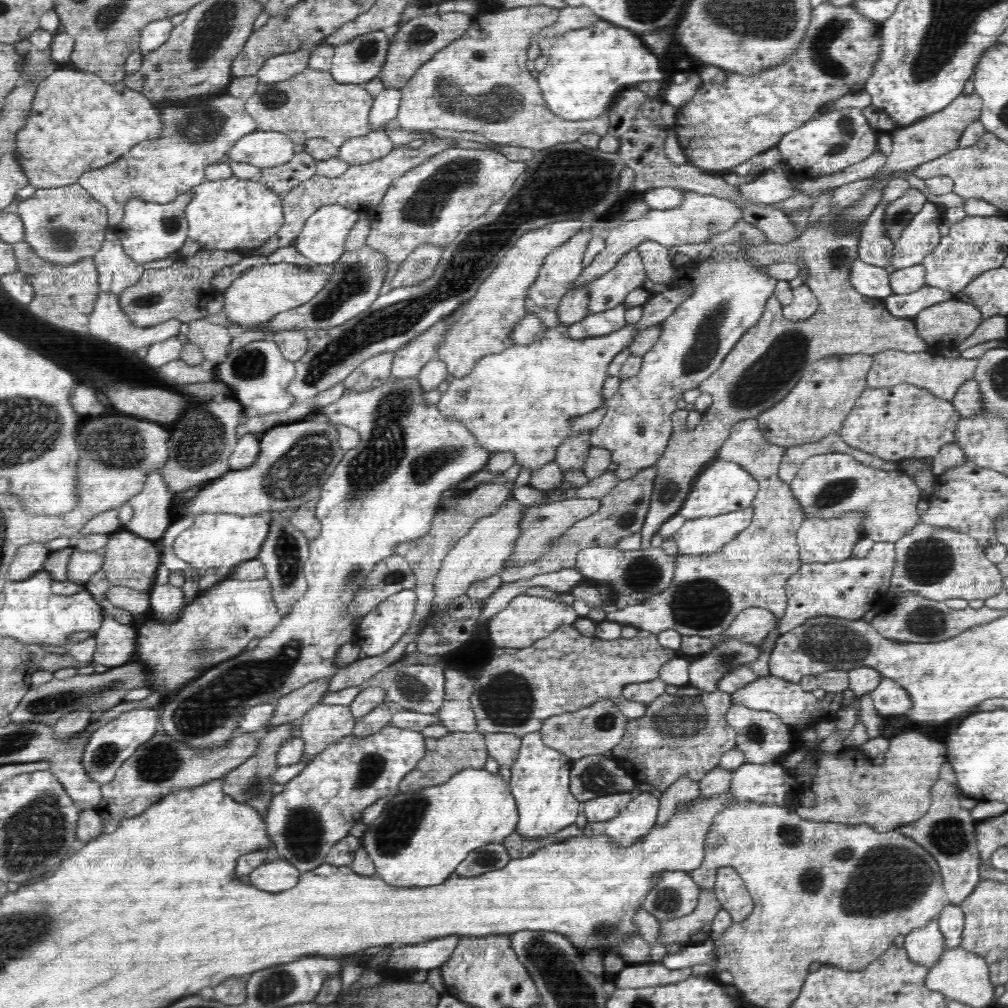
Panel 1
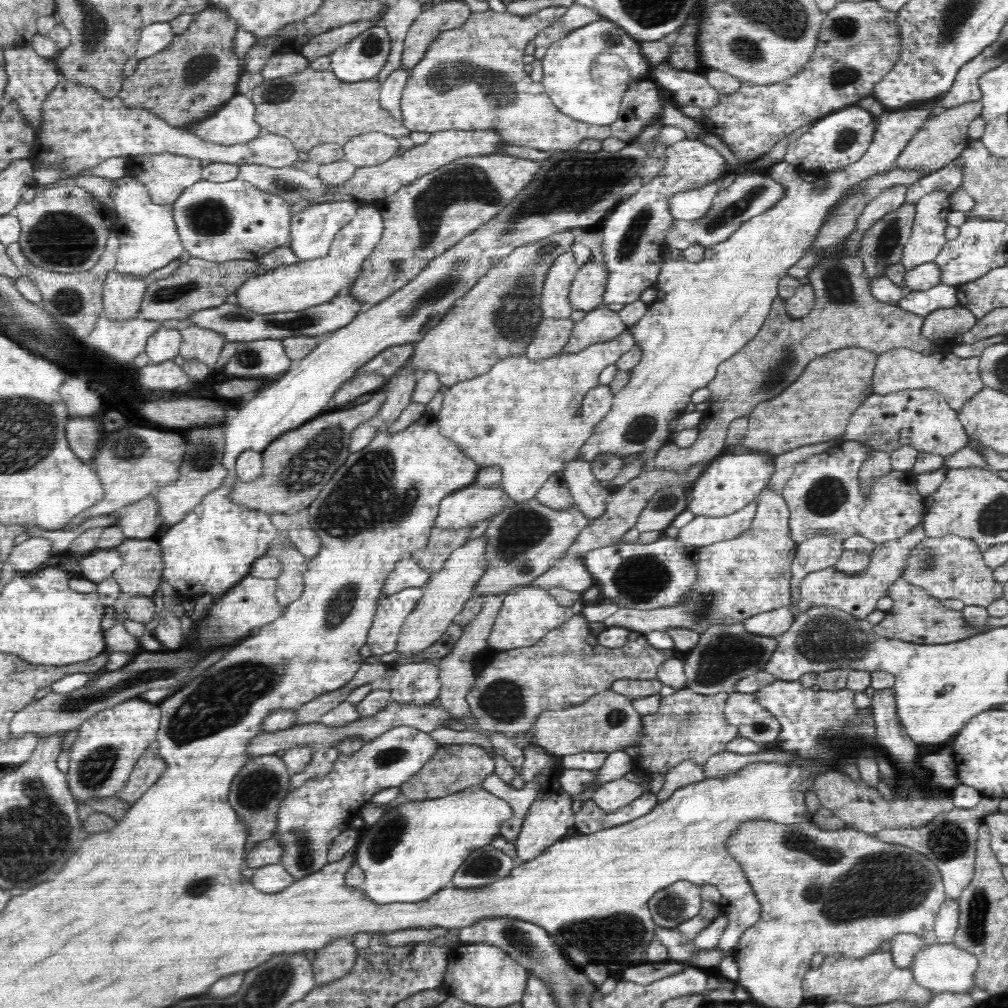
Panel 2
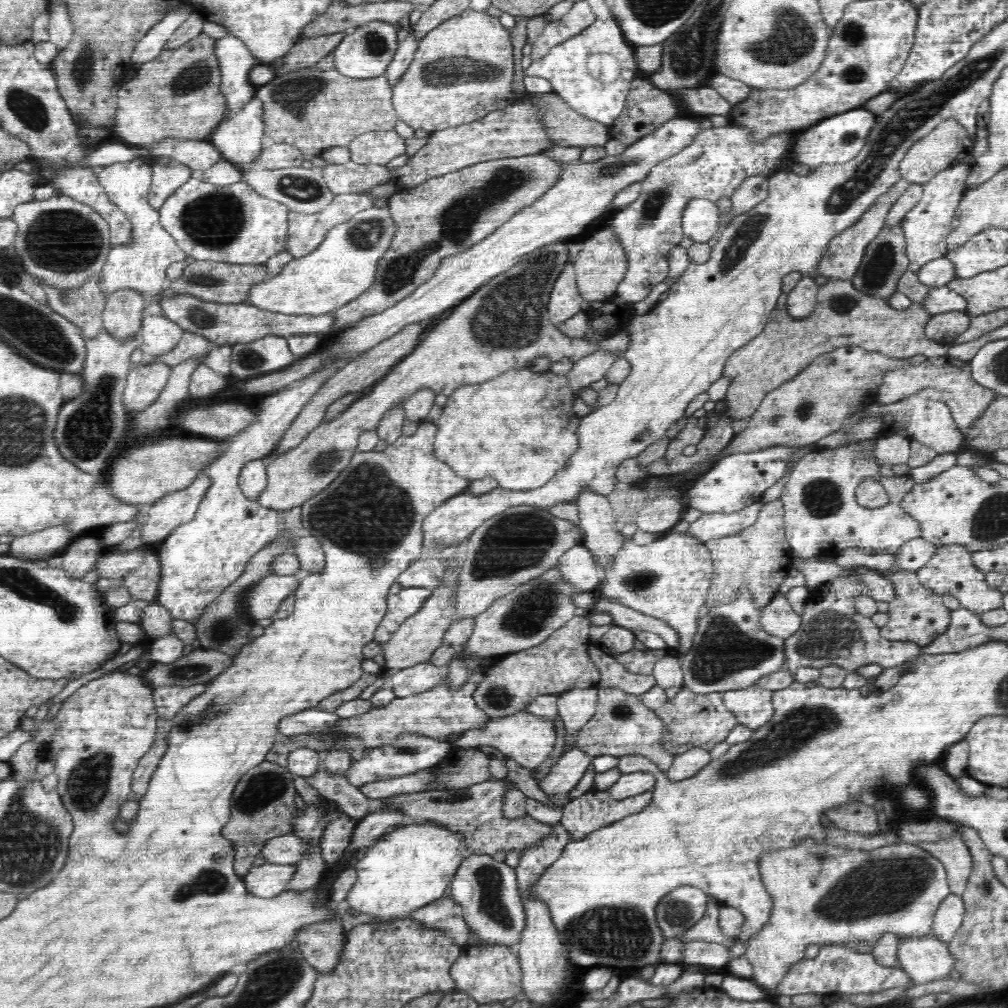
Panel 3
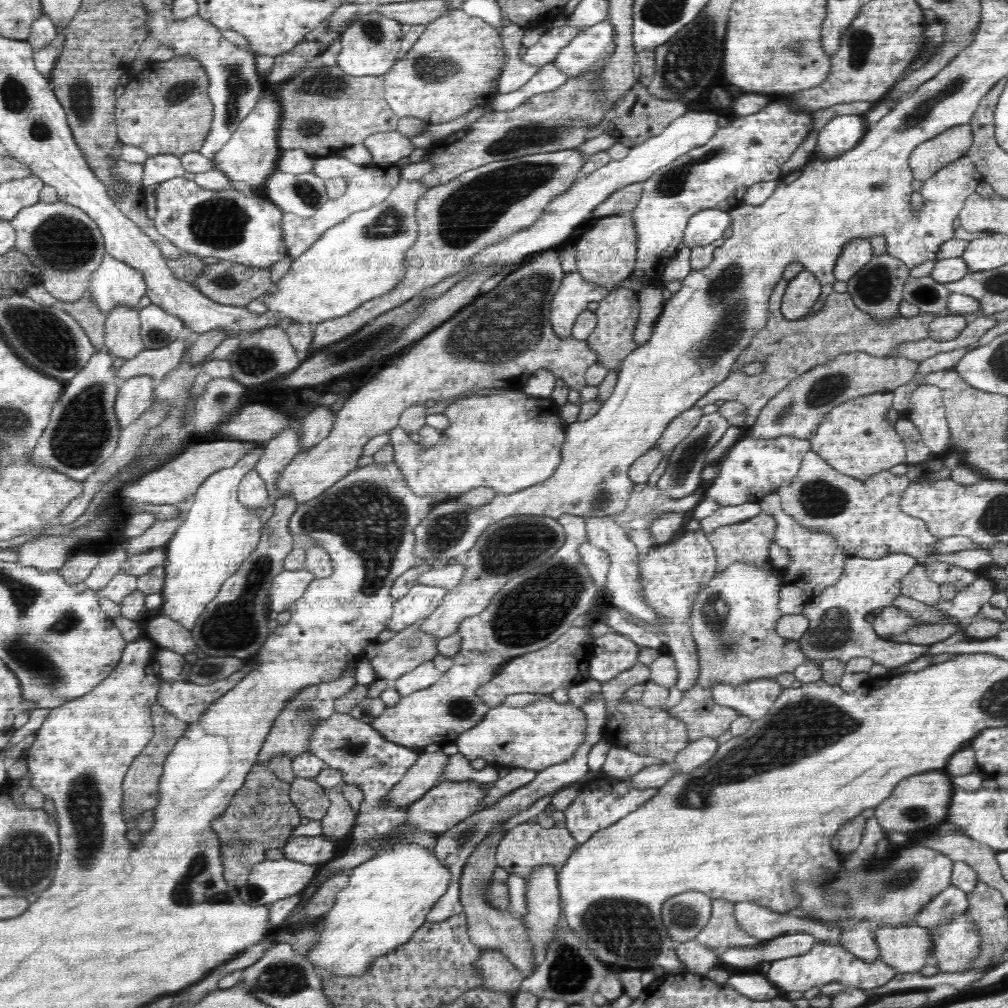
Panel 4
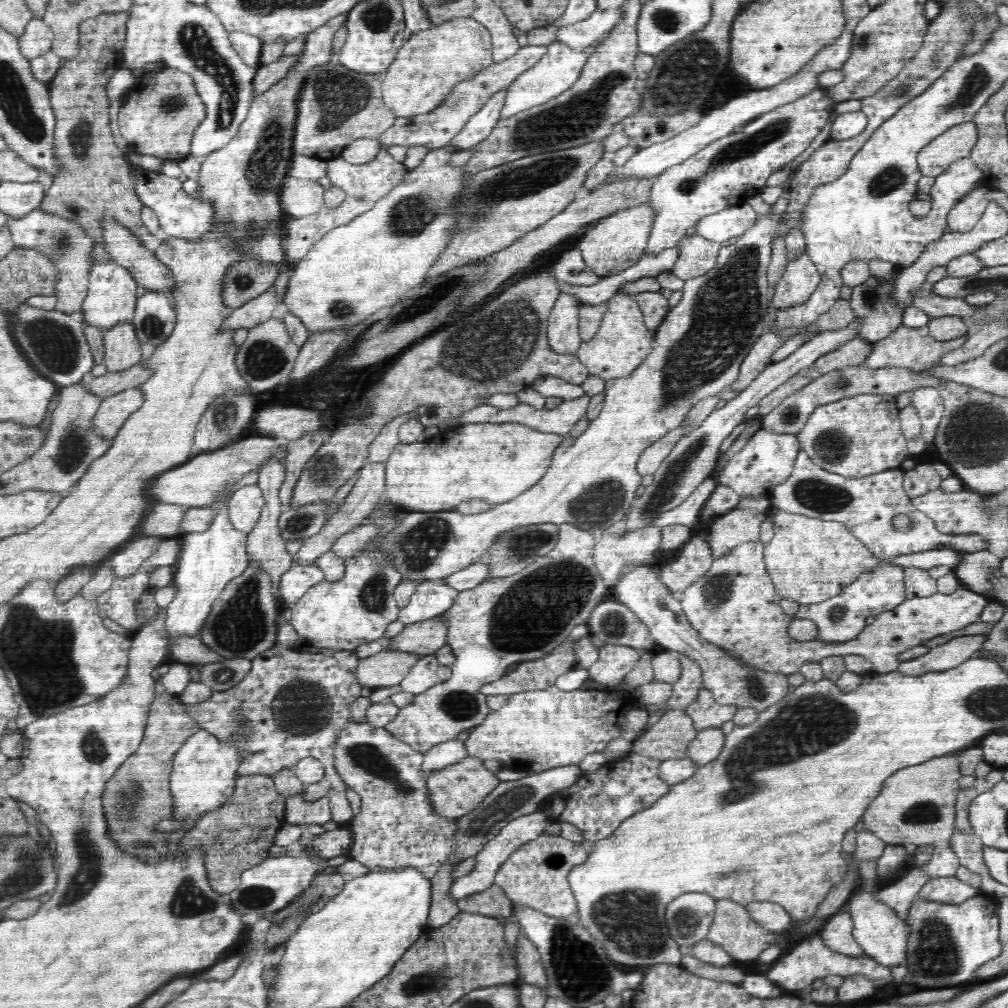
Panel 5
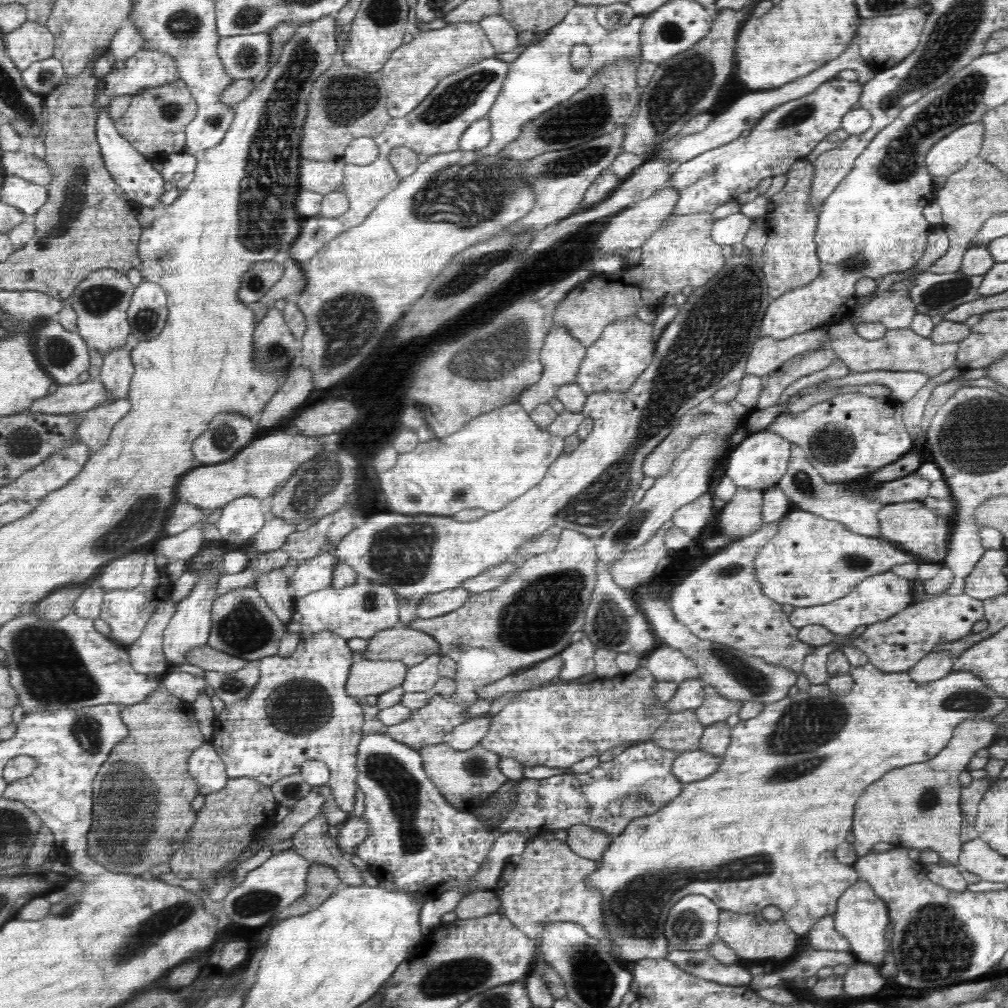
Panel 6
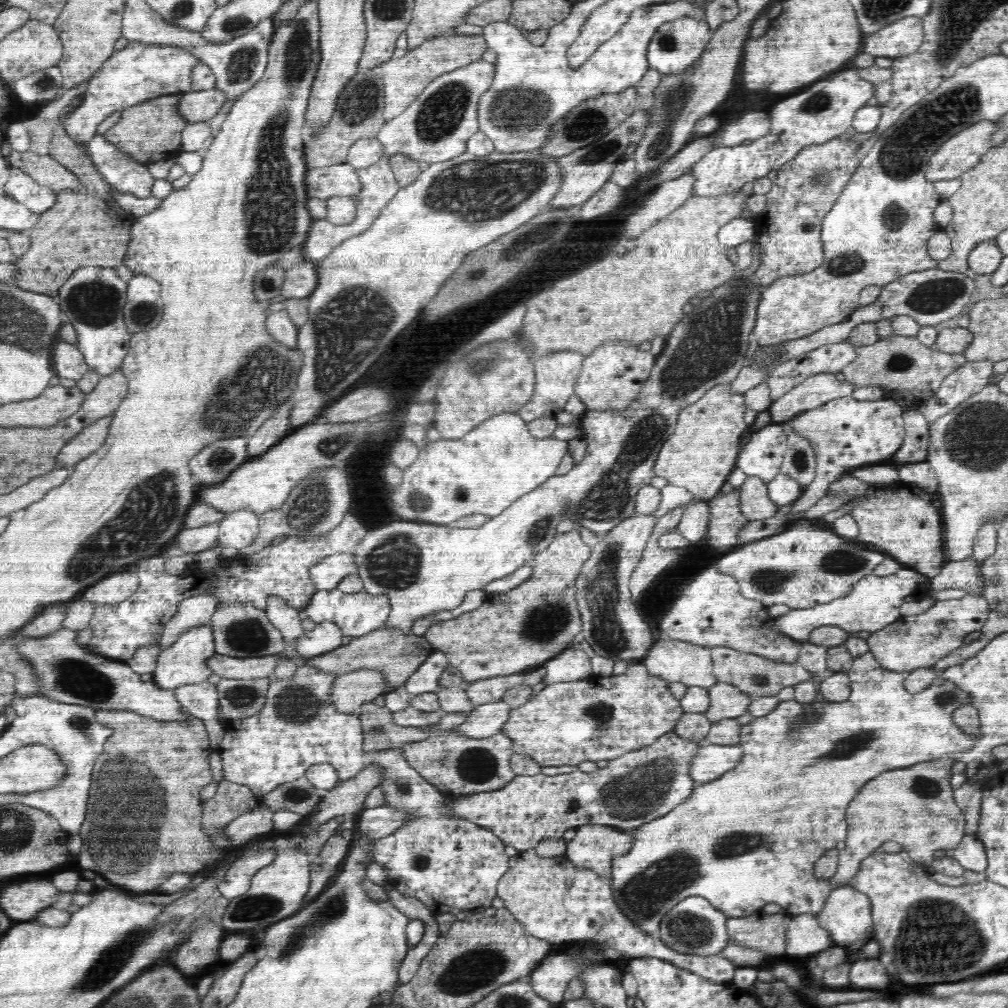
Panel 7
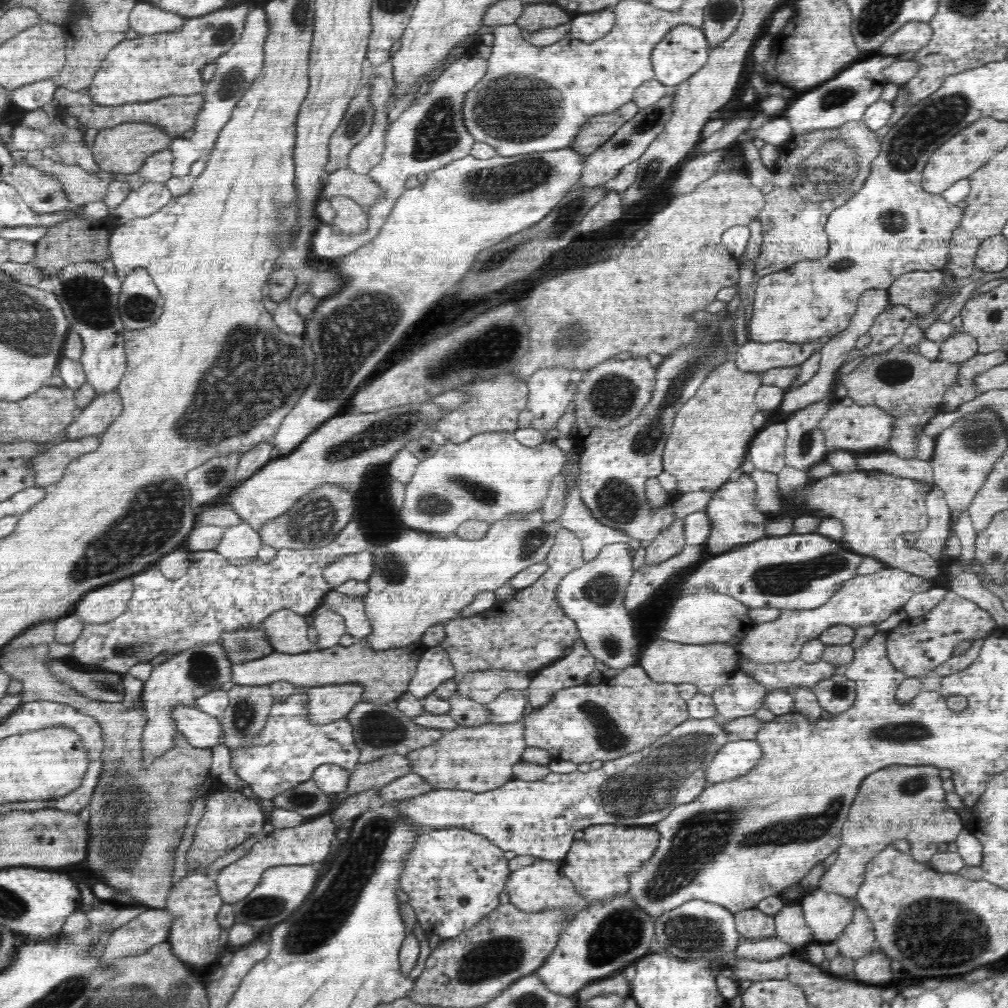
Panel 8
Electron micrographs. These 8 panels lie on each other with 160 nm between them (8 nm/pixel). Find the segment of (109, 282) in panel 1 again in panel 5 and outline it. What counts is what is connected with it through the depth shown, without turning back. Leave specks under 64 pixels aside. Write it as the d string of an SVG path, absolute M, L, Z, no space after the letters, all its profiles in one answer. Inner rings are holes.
M132 321L120 322L104 330L103 363L106 364L106 372L128 370L140 363L140 344Z

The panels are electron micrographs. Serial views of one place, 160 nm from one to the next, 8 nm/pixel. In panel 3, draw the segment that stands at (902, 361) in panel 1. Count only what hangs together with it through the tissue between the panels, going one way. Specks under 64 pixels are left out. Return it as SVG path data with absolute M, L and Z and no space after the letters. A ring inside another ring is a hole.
M950 355L927 358L916 366L904 366L884 374L878 390L877 403L891 404L902 400L923 388L935 388L942 393L944 403L949 407L956 427L962 432L970 431L983 413L994 403L997 392L978 384L971 377L968 360L960 360Z

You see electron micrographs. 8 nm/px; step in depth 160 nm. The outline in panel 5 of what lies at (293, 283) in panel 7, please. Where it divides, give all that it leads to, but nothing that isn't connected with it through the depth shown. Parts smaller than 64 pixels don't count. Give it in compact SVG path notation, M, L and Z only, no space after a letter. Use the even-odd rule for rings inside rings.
M265 292L255 299L249 300L246 304L233 308L229 311L229 316L220 324L222 329L232 328L252 328L272 316L273 307L277 304L278 298L274 292Z

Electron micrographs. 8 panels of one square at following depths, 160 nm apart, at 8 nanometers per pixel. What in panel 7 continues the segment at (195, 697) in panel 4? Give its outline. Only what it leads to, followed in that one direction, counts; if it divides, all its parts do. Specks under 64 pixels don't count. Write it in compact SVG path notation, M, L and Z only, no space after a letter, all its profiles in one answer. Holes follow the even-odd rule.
M324 621L318 623L315 628L311 631L305 631L294 646L292 646L291 653L300 657L302 659L302 664L297 666L296 672L294 672L294 676L292 678L288 678L288 680L273 680L273 674L270 676L271 684L268 690L268 694L266 696L266 702L264 704L264 708L258 712L258 714L254 714L254 716L248 716L248 718L242 718L242 720L236 721L224 721L224 738L222 740L222 744L218 746L218 753L222 757L223 762L223 773L224 778L228 779L230 782L236 784L243 784L244 786L248 786L250 790L253 791L254 794L257 796L264 796L264 794L268 794L271 790L274 790L280 784L286 784L286 782L292 782L297 778L305 776L305 772L314 764L324 764L328 763L332 765L336 771L338 771L338 780L345 781L348 780L350 777L353 777L357 772L364 769L365 766L369 763L369 756L366 754L365 750L363 749L363 734L362 734L362 725L357 713L348 714L342 713L335 709L331 699L329 698L330 691L332 691L332 686L334 686L334 679L338 676L334 676L333 674L326 674L323 670L319 668L312 668L311 666L307 666L307 662L313 656L320 656L326 654L326 652L330 652L339 646L342 646L342 636L344 633L340 630L340 627L336 625L335 622L332 621Z

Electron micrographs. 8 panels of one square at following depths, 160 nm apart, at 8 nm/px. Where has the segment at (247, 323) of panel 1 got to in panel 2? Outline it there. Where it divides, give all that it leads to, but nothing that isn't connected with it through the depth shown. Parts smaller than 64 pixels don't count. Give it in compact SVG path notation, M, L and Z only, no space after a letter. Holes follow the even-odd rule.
M375 204L361 205L354 218L345 224L335 236L326 256L303 260L290 266L280 266L264 274L248 278L237 289L240 306L258 314L298 312L324 302L330 302L342 288L350 288L362 272L364 260L372 254L384 232L382 215Z

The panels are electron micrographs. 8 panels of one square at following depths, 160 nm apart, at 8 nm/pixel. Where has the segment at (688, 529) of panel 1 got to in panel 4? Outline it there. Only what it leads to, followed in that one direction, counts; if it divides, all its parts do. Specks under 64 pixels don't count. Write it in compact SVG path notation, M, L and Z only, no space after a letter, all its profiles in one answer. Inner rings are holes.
M744 503L734 506L721 506L706 518L699 520L700 529L702 532L709 535L713 530L721 526L736 524L759 514L762 514L762 509L759 503Z

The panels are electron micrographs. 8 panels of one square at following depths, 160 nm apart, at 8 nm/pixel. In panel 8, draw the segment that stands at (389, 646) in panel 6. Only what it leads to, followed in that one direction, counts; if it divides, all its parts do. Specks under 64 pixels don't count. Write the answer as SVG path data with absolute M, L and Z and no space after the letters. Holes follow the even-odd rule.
M367 637L356 640L348 647L341 645L320 650L310 650L300 654L272 652L260 660L250 660L242 664L232 662L232 682L244 686L266 686L276 680L291 682L296 688L318 687L328 684L361 684L364 694L362 701L379 705L397 701L407 692L408 684L415 675L418 661L427 649L422 641L418 644L390 650L370 650Z

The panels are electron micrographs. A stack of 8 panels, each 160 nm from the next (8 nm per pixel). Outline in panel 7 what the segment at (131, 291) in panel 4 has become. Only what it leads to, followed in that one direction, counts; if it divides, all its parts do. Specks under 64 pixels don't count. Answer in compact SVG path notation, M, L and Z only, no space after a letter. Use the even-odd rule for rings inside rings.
M87 266L79 268L58 289L56 301L69 323L77 332L77 347L85 356L88 368L102 377L121 370L128 354L131 335L124 320L123 308L127 301L127 283L113 268Z

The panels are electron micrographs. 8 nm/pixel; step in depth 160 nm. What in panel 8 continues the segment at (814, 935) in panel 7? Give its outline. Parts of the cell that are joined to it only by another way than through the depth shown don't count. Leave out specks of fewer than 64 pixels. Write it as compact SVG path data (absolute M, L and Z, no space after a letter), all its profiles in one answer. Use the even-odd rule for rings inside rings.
M785 905L774 915L776 937L798 949L814 942L812 930L806 925L802 908L799 905Z

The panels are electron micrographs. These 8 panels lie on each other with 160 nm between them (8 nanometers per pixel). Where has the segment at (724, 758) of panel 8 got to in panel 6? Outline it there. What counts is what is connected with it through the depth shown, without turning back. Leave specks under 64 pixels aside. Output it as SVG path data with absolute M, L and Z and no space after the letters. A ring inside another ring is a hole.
M698 748L681 752L672 764L672 773L680 782L692 783L714 774L720 764L722 764L722 757L706 753Z

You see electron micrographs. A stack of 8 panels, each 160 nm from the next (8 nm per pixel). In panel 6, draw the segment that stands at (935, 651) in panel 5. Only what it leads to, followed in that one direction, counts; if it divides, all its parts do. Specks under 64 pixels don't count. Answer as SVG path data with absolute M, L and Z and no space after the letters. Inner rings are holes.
M947 650L946 652L938 652L938 654L930 652L928 656L922 658L918 664L907 671L914 683L927 684L940 680L950 673L955 660L956 658L952 658L951 652Z

